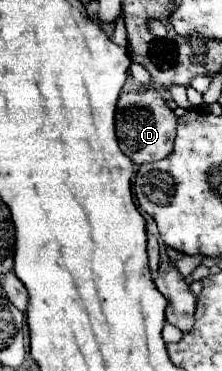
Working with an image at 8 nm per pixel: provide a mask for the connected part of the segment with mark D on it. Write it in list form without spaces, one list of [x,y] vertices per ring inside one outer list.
[[[137,90],[137,92],[123,92],[117,102],[117,138],[121,150],[137,164],[145,162],[157,162],[163,160],[173,150],[175,140],[175,124],[177,116],[173,110],[165,104],[163,96],[157,90]]]

